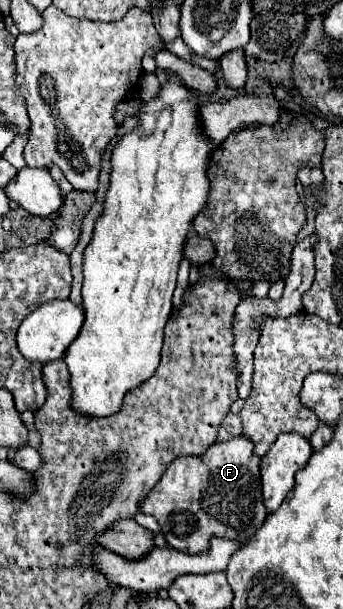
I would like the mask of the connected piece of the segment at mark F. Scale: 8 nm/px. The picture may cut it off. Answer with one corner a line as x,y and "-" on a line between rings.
233,437
225,443
215,443
203,457
179,457
167,467
161,481
151,489
149,497
141,503
141,511
145,515
153,515
161,525
167,543
183,553
193,555
205,553
211,537
223,537
245,545
267,517
261,495
259,463
261,459
253,455
253,443
245,437

